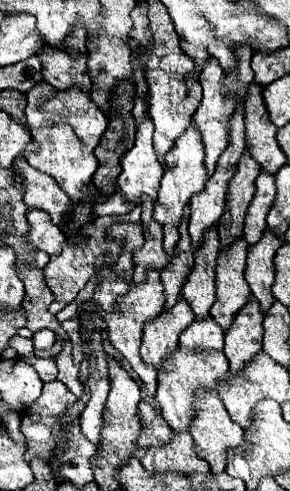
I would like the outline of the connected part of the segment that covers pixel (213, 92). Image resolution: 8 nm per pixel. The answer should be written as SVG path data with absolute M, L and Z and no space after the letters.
M238 48L236 52L238 52L238 76L226 74L218 66L216 60L208 60L206 68L202 68L202 74L200 74L200 84L204 88L204 96L202 96L202 102L200 102L194 118L192 118L192 124L202 134L202 142L204 142L204 148L206 148L204 166L206 166L208 178L214 174L218 158L228 146L228 140L230 140L230 116L238 108L238 102L244 102L244 98L248 94L248 84L254 82L254 72L250 68L250 58L252 58L254 52L250 52L250 48Z

